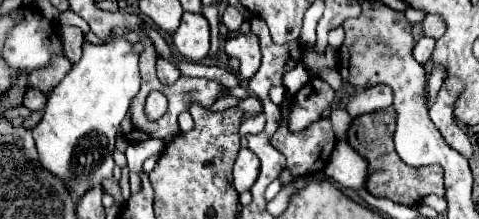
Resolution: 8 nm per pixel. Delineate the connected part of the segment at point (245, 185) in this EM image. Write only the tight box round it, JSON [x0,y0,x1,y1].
[233,147,259,193]

